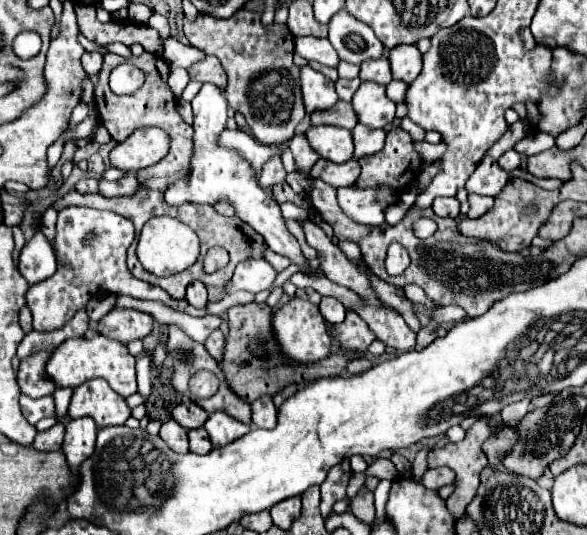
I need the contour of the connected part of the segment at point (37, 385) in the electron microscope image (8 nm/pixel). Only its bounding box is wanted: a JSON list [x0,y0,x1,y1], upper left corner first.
[16,349,56,399]

